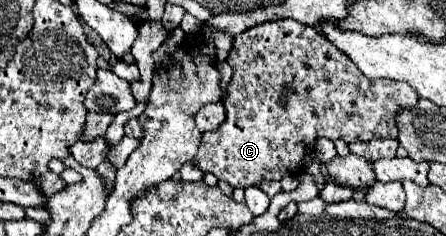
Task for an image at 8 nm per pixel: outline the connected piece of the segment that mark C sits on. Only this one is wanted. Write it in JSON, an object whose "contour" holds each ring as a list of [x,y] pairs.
{"contour":[[[275,20],[275,22],[265,22],[265,24],[257,24],[245,32],[241,32],[239,36],[235,36],[235,44],[233,50],[227,58],[227,62],[233,68],[233,78],[227,84],[227,96],[223,98],[225,102],[225,110],[227,110],[227,118],[221,124],[219,130],[213,132],[205,132],[203,134],[203,142],[199,146],[199,152],[195,156],[195,164],[203,170],[203,172],[211,172],[213,176],[217,176],[217,180],[225,180],[229,182],[233,188],[247,188],[253,184],[259,184],[261,180],[281,180],[283,176],[297,176],[303,172],[303,158],[313,154],[315,150],[315,142],[319,138],[329,138],[329,140],[345,140],[349,142],[371,142],[375,138],[393,138],[397,140],[399,136],[399,128],[397,128],[397,114],[411,110],[419,96],[413,88],[409,88],[409,84],[405,82],[391,82],[391,80],[369,80],[365,76],[361,76],[361,72],[357,72],[357,68],[353,68],[353,62],[347,56],[341,56],[341,52],[337,52],[337,48],[333,48],[333,44],[329,44],[329,40],[325,40],[325,36],[321,36],[313,26],[307,24],[299,24],[295,20]]]}

